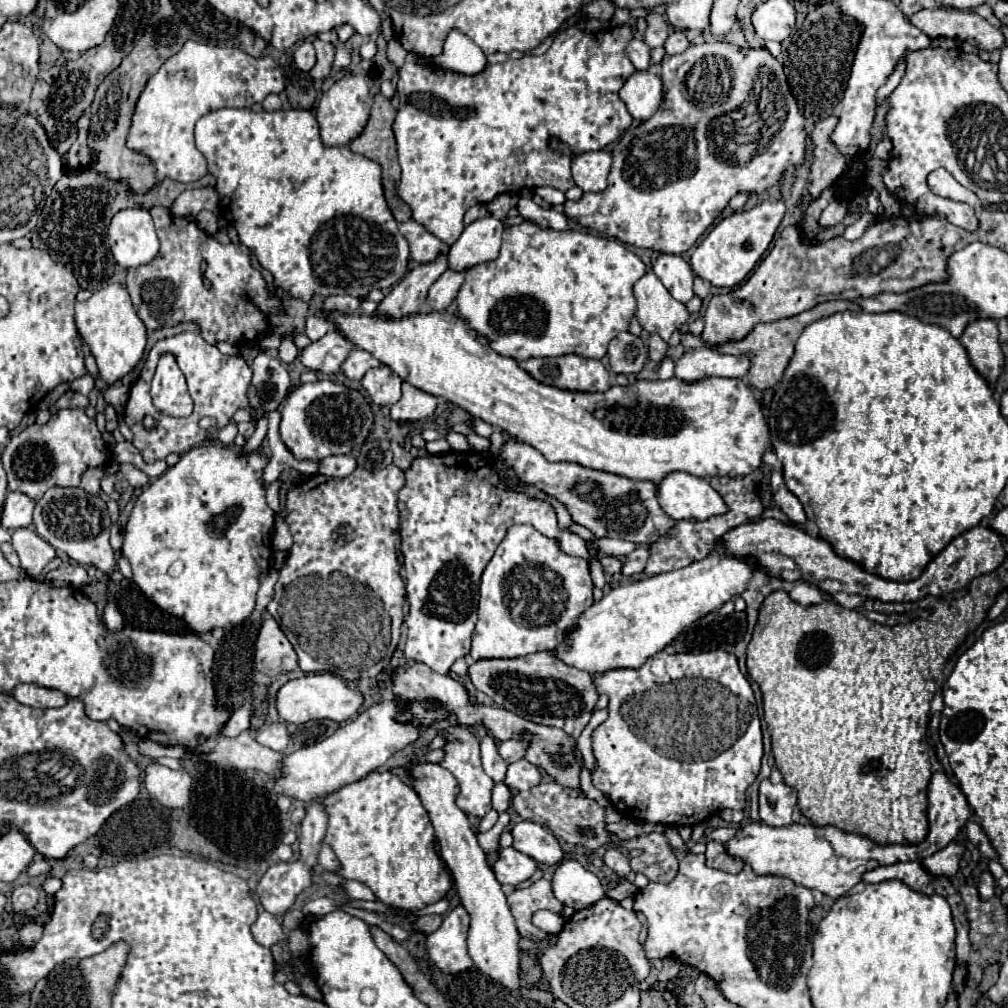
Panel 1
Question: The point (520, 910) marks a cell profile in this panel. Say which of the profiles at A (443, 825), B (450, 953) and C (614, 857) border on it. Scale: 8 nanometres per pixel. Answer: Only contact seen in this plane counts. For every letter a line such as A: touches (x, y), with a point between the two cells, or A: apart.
A: touches (513, 915)
B: apart
C: apart

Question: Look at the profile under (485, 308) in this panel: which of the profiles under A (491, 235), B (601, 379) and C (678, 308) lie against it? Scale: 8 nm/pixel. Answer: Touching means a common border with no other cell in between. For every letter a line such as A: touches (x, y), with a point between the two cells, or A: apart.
A: touches (492, 259)
B: touches (561, 355)
C: touches (633, 294)

